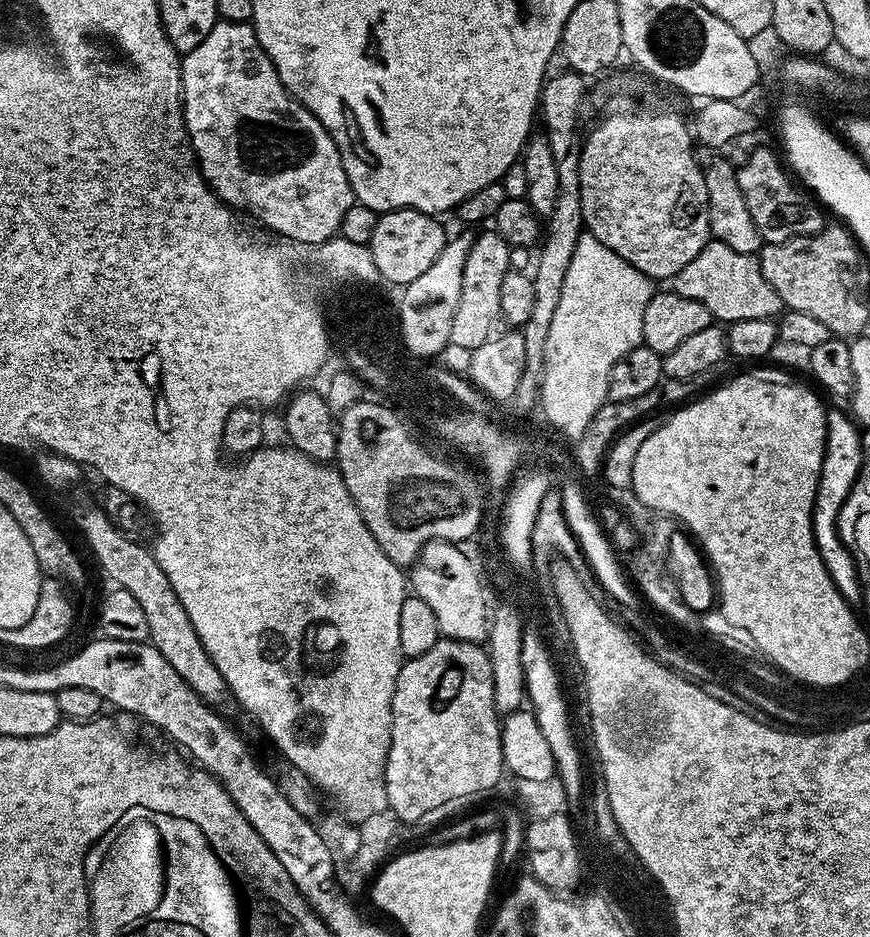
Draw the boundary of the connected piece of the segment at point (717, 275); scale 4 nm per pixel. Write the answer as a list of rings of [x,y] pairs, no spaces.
[[[709,239],[698,258],[694,258],[694,262],[686,262],[680,273],[671,277],[670,284],[678,294],[682,294],[682,298],[702,302],[720,322],[746,318],[770,320],[779,317],[782,312],[778,294],[774,286],[766,282],[759,259],[753,254],[738,254],[738,250],[730,250],[730,246],[717,240]]]

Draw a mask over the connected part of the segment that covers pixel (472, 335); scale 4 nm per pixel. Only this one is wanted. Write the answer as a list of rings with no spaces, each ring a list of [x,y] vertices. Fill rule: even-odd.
[[[489,230],[481,236],[477,235],[470,246],[470,254],[466,254],[466,270],[462,270],[462,298],[458,298],[458,310],[454,310],[454,326],[450,326],[450,344],[454,349],[465,348],[471,350],[482,346],[485,342],[492,339],[496,320],[501,319],[500,307],[502,306],[502,278],[510,271],[508,264],[512,260],[513,249],[507,240],[503,240],[499,232]]]

